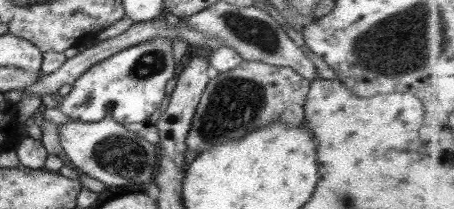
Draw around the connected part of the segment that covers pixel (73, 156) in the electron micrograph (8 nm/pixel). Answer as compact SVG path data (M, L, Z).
M110 117L95 123L71 121L57 127L59 143L67 159L86 176L101 182L105 188L150 183L158 170L158 148L139 135L129 131Z

